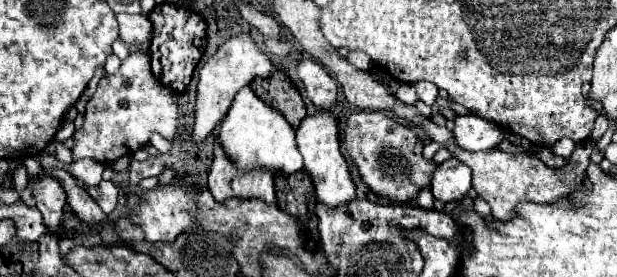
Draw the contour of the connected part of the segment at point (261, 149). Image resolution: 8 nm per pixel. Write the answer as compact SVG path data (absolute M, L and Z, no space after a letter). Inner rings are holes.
M250 85L240 89L238 95L234 97L232 107L224 117L216 137L224 145L224 151L228 153L228 157L236 161L236 167L240 169L266 167L270 171L284 171L286 175L292 175L304 167L302 155L298 151L298 143L296 143L296 129L286 121L284 115L268 107L250 89Z

